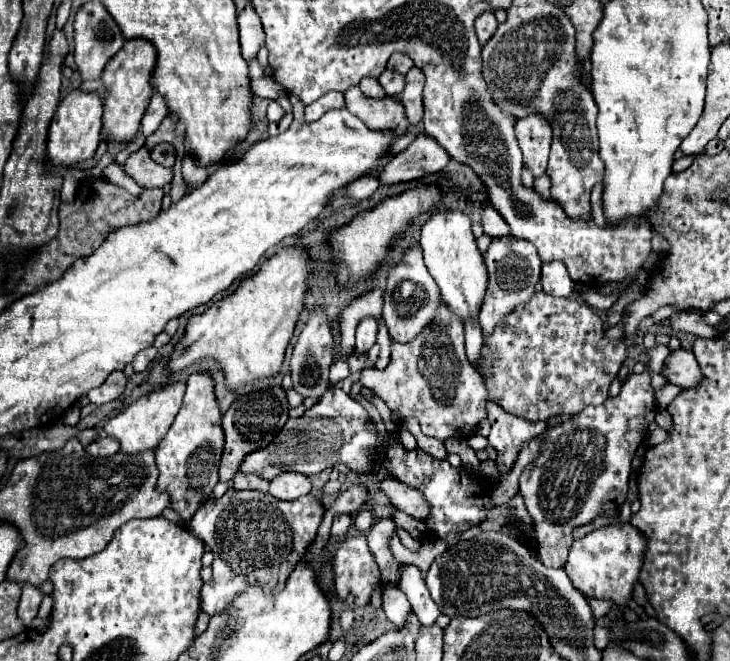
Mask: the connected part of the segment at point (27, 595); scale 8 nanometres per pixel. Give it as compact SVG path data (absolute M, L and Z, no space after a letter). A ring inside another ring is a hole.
M24 586L22 598L20 598L20 604L18 604L17 614L18 618L20 618L26 626L30 626L32 620L36 618L38 608L40 608L40 602L42 602L44 596L46 596L46 594L44 594L40 588L32 588L32 586L26 588L26 586Z

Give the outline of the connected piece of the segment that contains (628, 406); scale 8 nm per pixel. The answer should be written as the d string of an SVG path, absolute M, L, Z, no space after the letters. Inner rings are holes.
M644 352L640 356L640 362L646 366L646 372L630 374L616 398L608 398L600 406L588 406L580 414L566 418L562 424L548 428L544 432L546 434L546 446L544 446L540 458L534 460L532 464L528 464L522 478L520 478L520 494L524 496L526 508L534 520L534 526L536 526L538 556L550 568L562 568L566 564L568 550L574 542L574 538L572 538L574 526L588 524L598 514L614 516L614 514L618 514L620 506L626 500L632 460L636 456L638 446L648 436L648 426L656 418L656 400L654 400L654 390L650 386L650 380L652 380L650 356Z

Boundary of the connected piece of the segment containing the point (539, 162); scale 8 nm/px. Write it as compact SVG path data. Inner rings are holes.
M526 116L516 120L514 132L524 156L524 166L532 172L534 178L544 176L552 142L550 124L542 116Z

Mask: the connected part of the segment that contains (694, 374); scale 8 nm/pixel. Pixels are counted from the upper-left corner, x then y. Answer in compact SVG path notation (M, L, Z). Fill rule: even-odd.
M678 350L666 360L666 370L662 372L672 384L688 390L702 384L702 370L692 352Z

